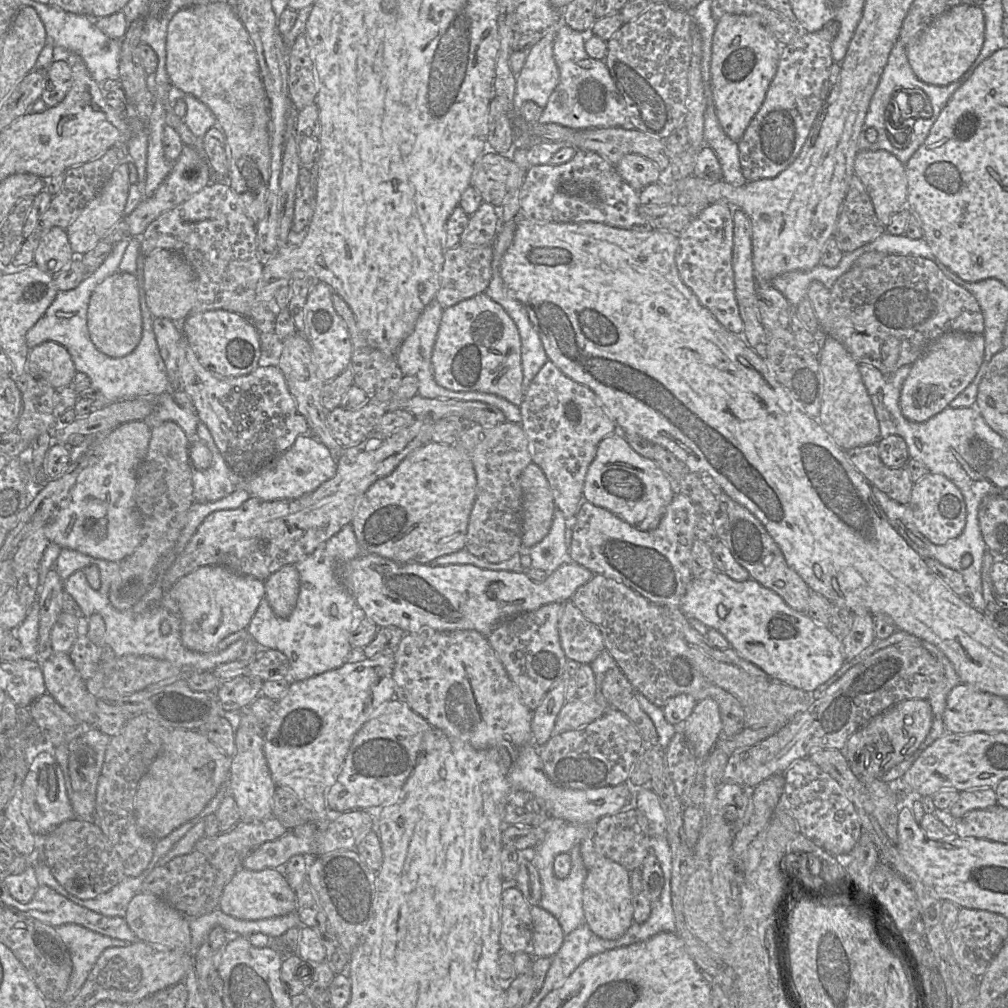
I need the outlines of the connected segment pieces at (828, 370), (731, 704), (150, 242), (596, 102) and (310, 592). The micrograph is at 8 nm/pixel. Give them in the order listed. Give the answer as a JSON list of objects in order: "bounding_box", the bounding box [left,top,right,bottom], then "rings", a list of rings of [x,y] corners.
[{"bounding_box":[818,335,879,450],"rings":[[[821,335],[819,367],[822,376],[822,395],[818,421],[842,450],[878,443],[879,423],[870,396],[861,378],[859,364],[835,338]]]},{"bounding_box":[571,575,746,737],"rings":[[[594,575],[586,584],[580,586],[571,601],[584,617],[601,631],[605,649],[614,658],[636,692],[642,693],[650,702],[661,708],[670,698],[680,694],[689,694],[697,702],[711,698],[719,706],[724,737],[733,737],[746,727],[745,711],[740,701],[701,674],[693,660],[690,646],[664,606],[651,603],[625,584],[603,575]]]},{"bounding_box":[140,179,277,350],"rings":[[[213,179],[147,226],[140,236],[140,251],[146,258],[158,249],[182,254],[193,268],[197,277],[193,312],[223,309],[239,313],[257,329],[262,350],[273,350],[277,310],[274,301],[261,302],[256,296],[263,263],[258,256],[255,223],[247,216],[226,180]]]},{"bounding_box":[537,22,630,130],"rings":[[[561,22],[555,29],[553,54],[559,70],[559,83],[551,93],[537,120],[574,130],[589,128],[630,127],[624,100],[617,90],[604,60],[591,58],[585,51],[587,34]]]},{"bounding_box":[246,524,366,681],"rings":[[[347,524],[312,554],[294,564],[299,572],[300,590],[297,604],[289,617],[276,616],[268,600],[265,597],[261,600],[246,630],[260,648],[278,650],[288,658],[291,681],[302,681],[339,668],[346,662],[356,663],[366,659],[363,649],[353,649],[350,644],[350,636],[363,620],[365,613],[346,589],[341,577],[341,567],[361,554],[353,527]]]}]

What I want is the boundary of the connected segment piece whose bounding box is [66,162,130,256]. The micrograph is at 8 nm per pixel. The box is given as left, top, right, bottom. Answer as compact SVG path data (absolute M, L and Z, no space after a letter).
M124 162L115 168L99 194L86 205L76 220L66 229L72 251L76 256L82 256L93 249L106 233L124 218L129 186L128 166Z

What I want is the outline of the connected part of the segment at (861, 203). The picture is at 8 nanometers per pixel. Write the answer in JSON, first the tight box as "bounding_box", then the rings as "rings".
{"bounding_box":[834,174,885,253],"rings":[[[854,174],[834,229],[838,247],[843,253],[851,253],[874,242],[885,230],[865,186]]]}

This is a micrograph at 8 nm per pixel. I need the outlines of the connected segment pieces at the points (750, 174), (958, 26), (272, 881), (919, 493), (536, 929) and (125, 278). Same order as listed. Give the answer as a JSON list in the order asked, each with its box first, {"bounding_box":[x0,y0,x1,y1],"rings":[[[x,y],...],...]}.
[{"bounding_box":[738,21,838,182],"rings":[[[836,21],[813,33],[802,31],[799,27],[797,39],[781,45],[777,72],[764,102],[738,142],[739,161],[747,182],[776,177],[800,154],[832,87],[830,69],[834,60],[831,43],[838,31]]]},{"bounding_box":[907,5,985,86],"rings":[[[957,5],[935,19],[907,45],[908,62],[919,80],[947,86],[959,80],[978,57],[985,38],[980,6]]]},{"bounding_box":[219,867,296,920],"rings":[[[240,867],[223,890],[219,910],[227,916],[242,920],[260,920],[286,915],[296,910],[296,894],[282,873],[282,869],[266,868],[251,871]]]},{"bounding_box":[908,473,966,545],"rings":[[[927,473],[913,483],[908,503],[916,528],[935,545],[943,545],[956,538],[966,523],[966,507],[960,490],[942,474]]]},{"bounding_box":[530,906,564,958],"rings":[[[531,906],[532,943],[530,952],[534,958],[552,957],[564,941],[564,933],[558,920],[548,911]]]},{"bounding_box":[87,271,142,357],"rings":[[[118,271],[95,287],[89,301],[87,327],[95,347],[109,357],[124,357],[136,348],[142,337],[140,292],[136,274]]]}]

